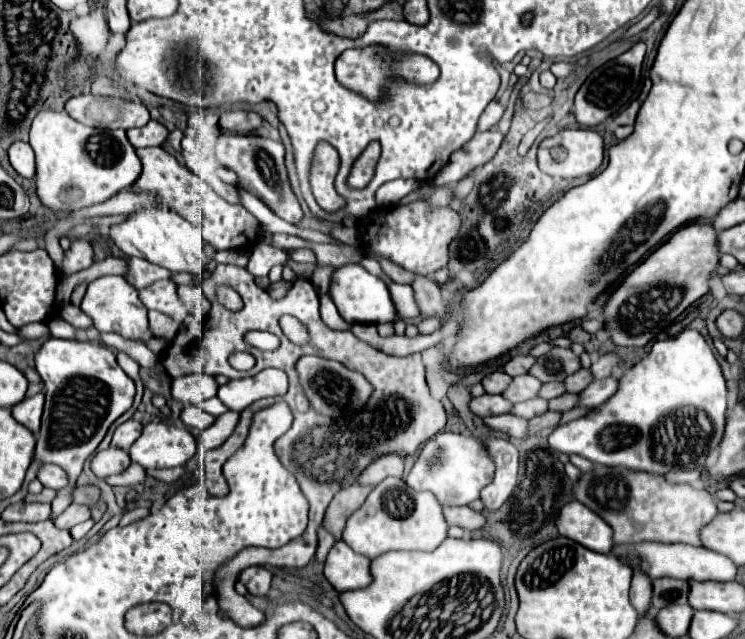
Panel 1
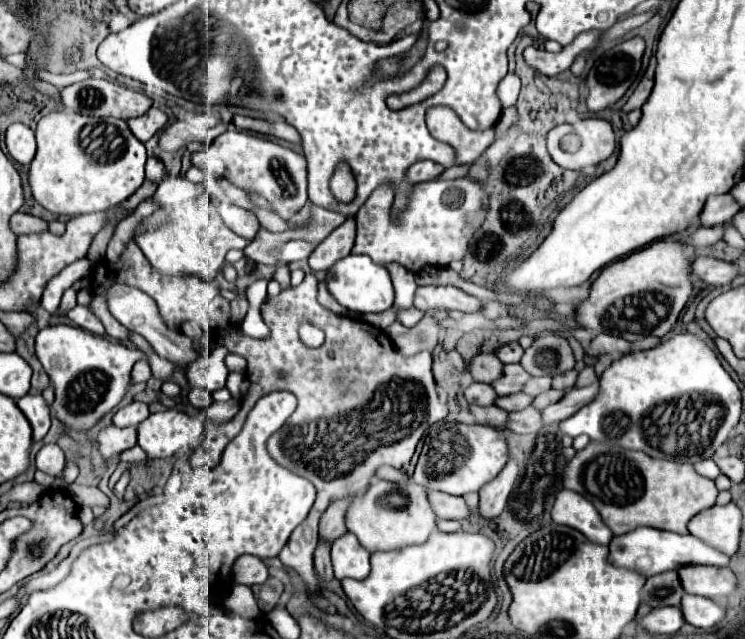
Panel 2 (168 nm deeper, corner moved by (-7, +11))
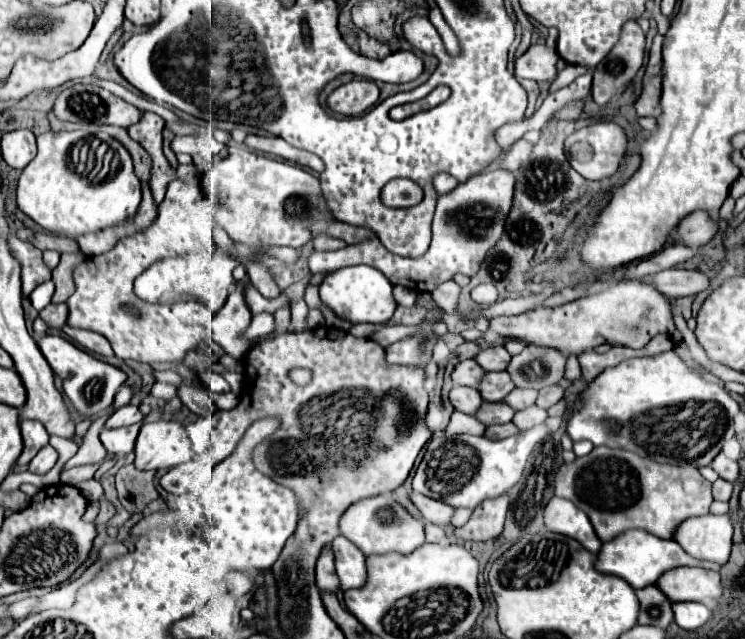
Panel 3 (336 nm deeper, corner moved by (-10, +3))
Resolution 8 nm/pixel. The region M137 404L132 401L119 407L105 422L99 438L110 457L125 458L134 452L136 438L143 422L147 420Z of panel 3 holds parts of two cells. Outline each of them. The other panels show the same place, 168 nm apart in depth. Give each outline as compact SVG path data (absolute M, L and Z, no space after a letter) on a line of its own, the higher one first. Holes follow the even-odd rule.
M132 401L119 409L114 410L114 413L105 422L106 429L118 429L122 427L129 427L135 423L145 422L147 418L144 413L140 411L137 406L138 403Z
M143 422L118 429L104 428L99 438L106 451L108 451L108 455L110 457L119 456L125 458L132 454L142 425Z

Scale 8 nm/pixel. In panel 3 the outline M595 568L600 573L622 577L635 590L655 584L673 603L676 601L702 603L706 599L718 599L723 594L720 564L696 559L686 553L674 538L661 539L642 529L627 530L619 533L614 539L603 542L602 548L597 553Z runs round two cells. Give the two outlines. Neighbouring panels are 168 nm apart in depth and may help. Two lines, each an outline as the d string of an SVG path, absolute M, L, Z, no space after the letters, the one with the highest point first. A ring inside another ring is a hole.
M642 529L627 530L619 533L614 539L603 542L595 563L595 568L600 573L622 577L635 590L654 585L666 571L680 567L701 567L717 572L721 569L718 563L690 556L677 541L674 541L674 538L661 539Z
M701 567L670 569L655 583L670 601L706 601L718 599L723 594L719 572Z

